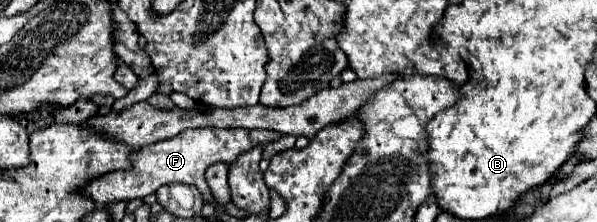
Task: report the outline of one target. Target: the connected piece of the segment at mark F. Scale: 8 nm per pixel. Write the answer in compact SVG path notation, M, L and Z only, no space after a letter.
M190 128L184 130L182 134L158 142L158 144L150 144L150 146L142 146L130 160L132 160L132 170L116 170L116 172L108 172L106 176L100 176L96 180L92 180L86 186L86 194L98 202L98 204L108 204L108 202L118 202L118 200L134 200L134 198L144 198L148 194L154 194L160 186L164 184L174 184L174 182L182 182L182 184L194 184L200 188L200 192L204 194L204 200L212 200L210 188L204 180L204 172L208 166L224 162L230 164L234 162L240 154L244 154L246 150L260 146L260 144L268 144L268 142L276 142L282 134L274 132L274 130L246 130L246 128Z

